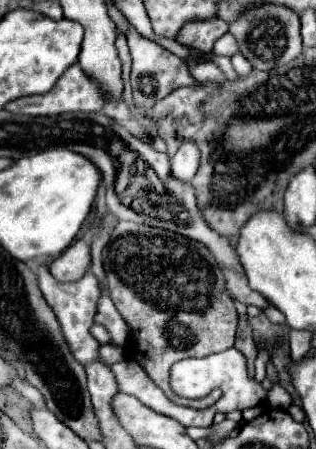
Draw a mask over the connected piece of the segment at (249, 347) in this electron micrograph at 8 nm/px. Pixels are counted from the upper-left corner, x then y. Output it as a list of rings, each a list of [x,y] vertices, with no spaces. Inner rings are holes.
[[[245,317],[239,319],[239,327],[237,327],[237,339],[235,339],[235,347],[247,357],[247,367],[249,367],[249,373],[253,375],[253,361],[257,357],[257,345],[253,341],[253,329],[249,325],[249,321]]]

